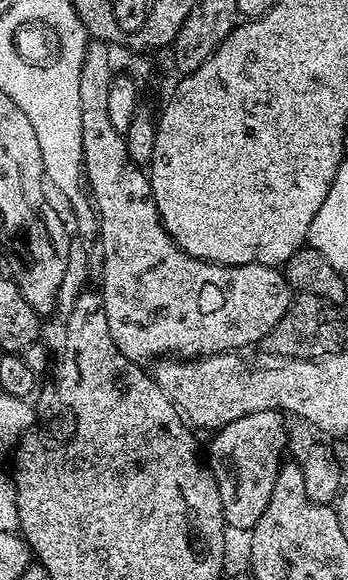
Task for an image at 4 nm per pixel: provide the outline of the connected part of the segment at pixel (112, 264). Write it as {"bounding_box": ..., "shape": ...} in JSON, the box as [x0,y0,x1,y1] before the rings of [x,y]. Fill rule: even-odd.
{"bounding_box":[79,40,295,363],"shape":[[[90,40],[79,77],[79,115],[83,131],[83,163],[91,200],[101,222],[101,286],[99,292],[107,311],[107,327],[115,347],[138,363],[154,359],[192,359],[210,357],[212,353],[245,351],[256,341],[264,342],[283,315],[295,293],[280,268],[272,265],[217,265],[213,261],[200,261],[173,242],[165,229],[151,191],[151,183],[144,172],[129,160],[122,133],[115,131],[107,108],[113,70],[113,51],[110,42]]]}

